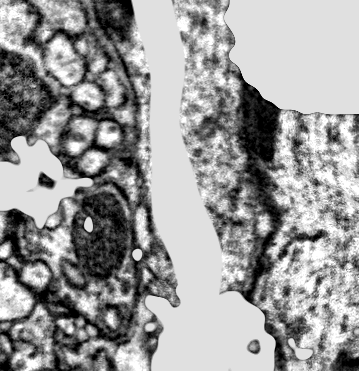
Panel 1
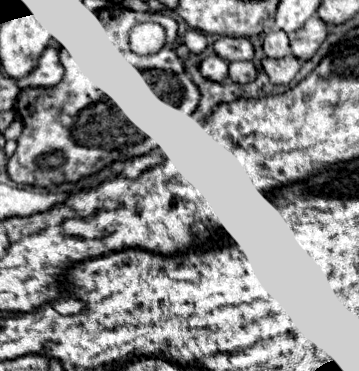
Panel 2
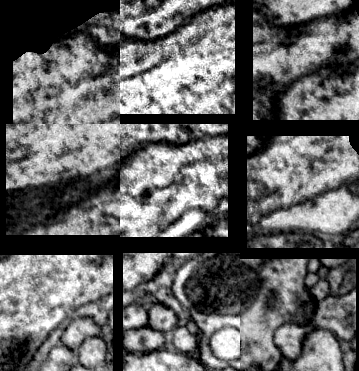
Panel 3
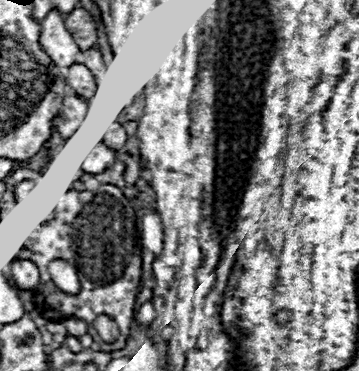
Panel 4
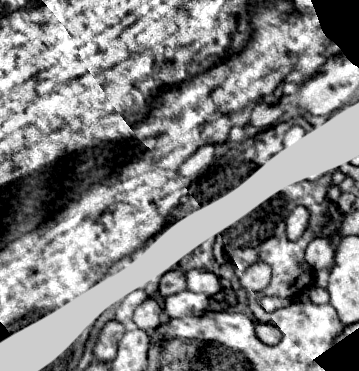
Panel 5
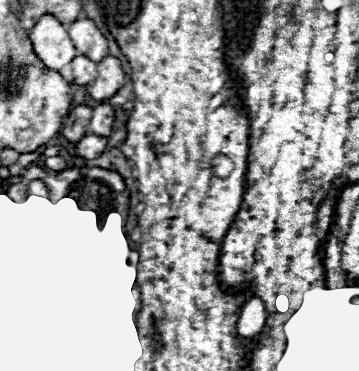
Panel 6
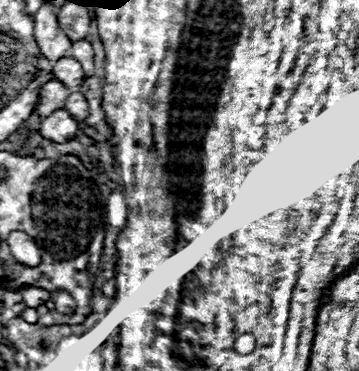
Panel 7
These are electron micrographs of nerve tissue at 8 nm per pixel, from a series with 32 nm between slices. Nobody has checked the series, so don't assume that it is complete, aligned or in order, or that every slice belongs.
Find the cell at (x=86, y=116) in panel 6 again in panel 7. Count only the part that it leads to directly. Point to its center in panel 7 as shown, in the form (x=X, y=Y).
(x=53, y=96)

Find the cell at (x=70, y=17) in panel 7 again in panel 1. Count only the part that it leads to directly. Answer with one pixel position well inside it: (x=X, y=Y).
(x=94, y=54)

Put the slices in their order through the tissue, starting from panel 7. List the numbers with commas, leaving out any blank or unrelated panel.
7, 4, 5, 1, 3, 2, 6

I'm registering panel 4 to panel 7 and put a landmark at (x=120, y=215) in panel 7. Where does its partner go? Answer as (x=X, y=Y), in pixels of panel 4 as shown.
(x=159, y=239)

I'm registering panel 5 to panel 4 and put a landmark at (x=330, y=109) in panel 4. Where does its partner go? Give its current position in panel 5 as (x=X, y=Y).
(x=5, y=109)

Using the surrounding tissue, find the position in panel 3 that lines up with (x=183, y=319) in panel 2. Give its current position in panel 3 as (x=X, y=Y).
(x=124, y=87)

